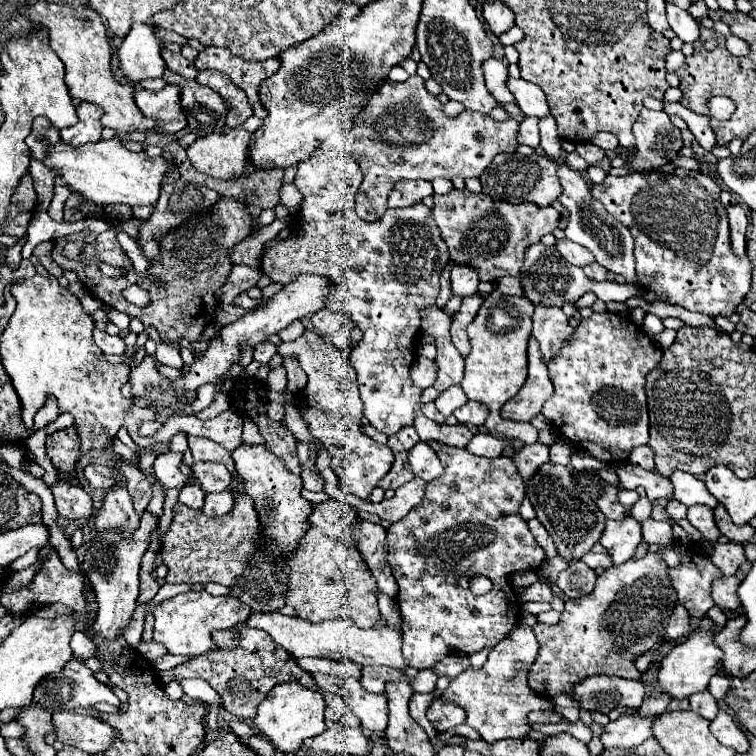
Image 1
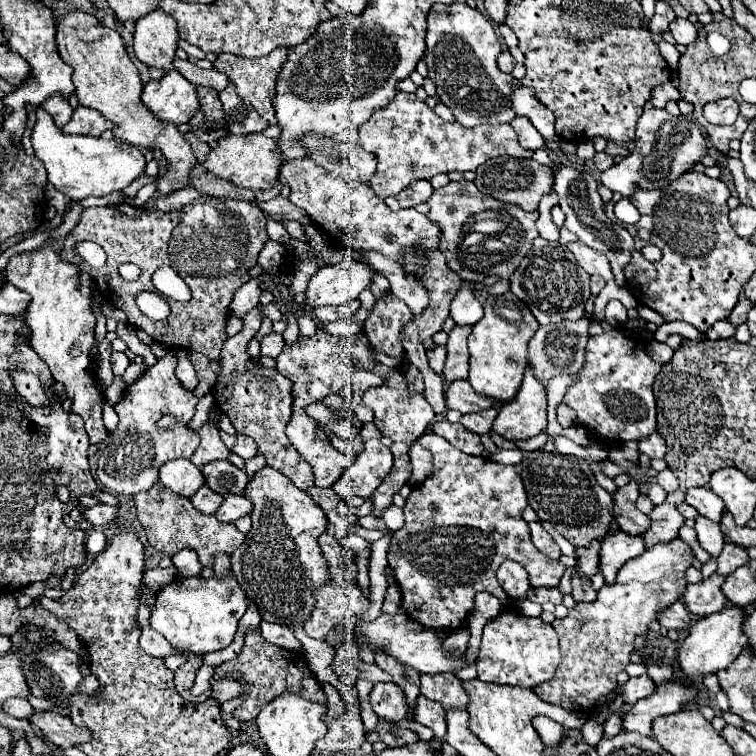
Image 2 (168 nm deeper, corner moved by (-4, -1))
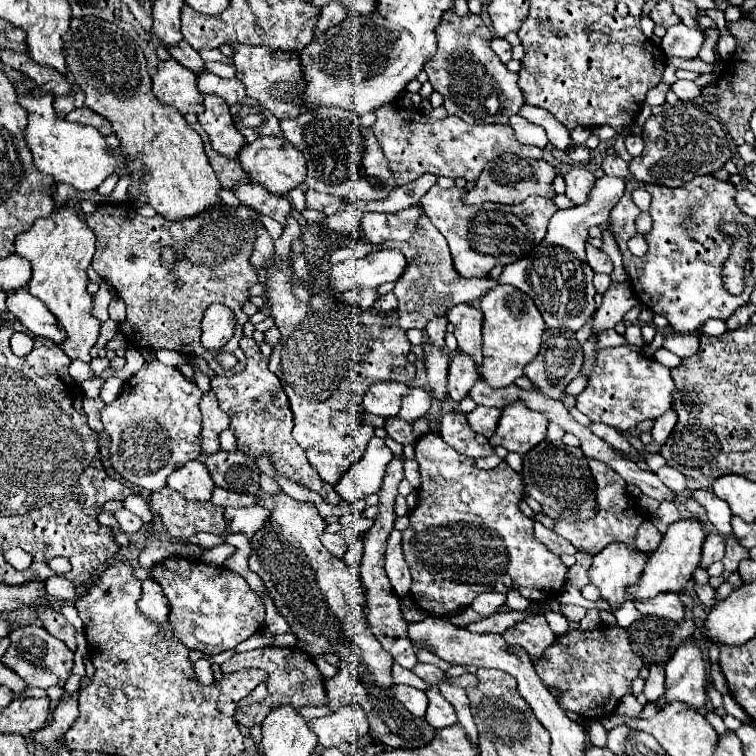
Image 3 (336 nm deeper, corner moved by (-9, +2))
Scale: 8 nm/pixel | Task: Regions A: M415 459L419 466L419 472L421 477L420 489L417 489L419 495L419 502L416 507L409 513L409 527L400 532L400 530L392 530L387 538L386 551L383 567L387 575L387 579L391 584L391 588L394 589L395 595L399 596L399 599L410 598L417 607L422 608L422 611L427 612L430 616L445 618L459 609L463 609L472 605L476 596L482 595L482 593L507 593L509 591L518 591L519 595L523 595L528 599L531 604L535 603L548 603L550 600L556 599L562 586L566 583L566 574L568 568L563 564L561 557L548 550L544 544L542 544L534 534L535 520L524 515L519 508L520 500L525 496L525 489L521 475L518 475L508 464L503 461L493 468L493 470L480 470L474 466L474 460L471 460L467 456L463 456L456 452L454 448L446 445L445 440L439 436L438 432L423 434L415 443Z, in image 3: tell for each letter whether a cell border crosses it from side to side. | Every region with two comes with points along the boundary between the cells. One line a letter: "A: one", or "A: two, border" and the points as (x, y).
A: two, border (403, 533), (401, 539), (402, 554), (405, 563), (409, 567), (411, 578), (408, 597)

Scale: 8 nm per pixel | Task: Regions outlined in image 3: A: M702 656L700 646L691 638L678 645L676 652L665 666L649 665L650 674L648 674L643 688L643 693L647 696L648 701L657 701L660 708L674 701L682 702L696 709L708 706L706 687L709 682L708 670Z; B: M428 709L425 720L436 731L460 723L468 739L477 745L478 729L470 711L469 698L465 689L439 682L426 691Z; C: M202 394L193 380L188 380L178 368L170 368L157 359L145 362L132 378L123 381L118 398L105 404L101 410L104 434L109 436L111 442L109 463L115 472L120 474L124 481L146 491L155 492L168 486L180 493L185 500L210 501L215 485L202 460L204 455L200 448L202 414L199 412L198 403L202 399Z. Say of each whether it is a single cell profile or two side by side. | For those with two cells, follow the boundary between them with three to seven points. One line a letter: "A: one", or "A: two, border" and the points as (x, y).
A: two, border (665, 666), (664, 692), (658, 701)
B: two, border (437, 684), (437, 690), (455, 711), (458, 722)
C: two, border (201, 459), (193, 459), (181, 465), (166, 479), (167, 485)

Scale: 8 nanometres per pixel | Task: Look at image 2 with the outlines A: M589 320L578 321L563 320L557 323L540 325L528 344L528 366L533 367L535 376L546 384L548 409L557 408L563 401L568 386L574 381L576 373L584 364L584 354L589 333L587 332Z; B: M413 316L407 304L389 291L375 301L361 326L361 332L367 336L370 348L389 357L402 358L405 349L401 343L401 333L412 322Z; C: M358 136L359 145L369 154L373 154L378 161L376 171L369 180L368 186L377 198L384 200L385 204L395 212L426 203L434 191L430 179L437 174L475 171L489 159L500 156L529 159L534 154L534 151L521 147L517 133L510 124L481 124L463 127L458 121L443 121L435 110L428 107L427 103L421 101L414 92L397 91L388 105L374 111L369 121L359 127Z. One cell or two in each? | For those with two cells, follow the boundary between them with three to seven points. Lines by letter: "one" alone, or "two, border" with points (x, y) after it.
A: two, border (574, 375), (572, 373), (561, 373), (553, 376), (545, 383)
B: one
C: two, border (429, 180), (415, 180), (395, 194), (383, 199)

